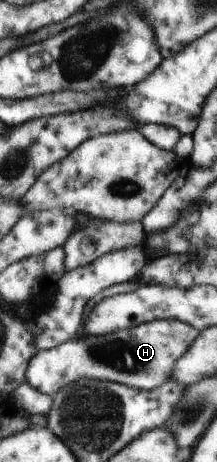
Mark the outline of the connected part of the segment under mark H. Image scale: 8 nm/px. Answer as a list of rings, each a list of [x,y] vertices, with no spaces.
[[[157,319],[134,329],[85,338],[77,336],[55,348],[35,353],[30,369],[27,370],[27,382],[29,386],[49,396],[81,378],[120,382],[137,390],[158,389],[166,381],[172,380],[179,358],[187,354],[187,350],[201,334],[190,323],[175,319]]]

